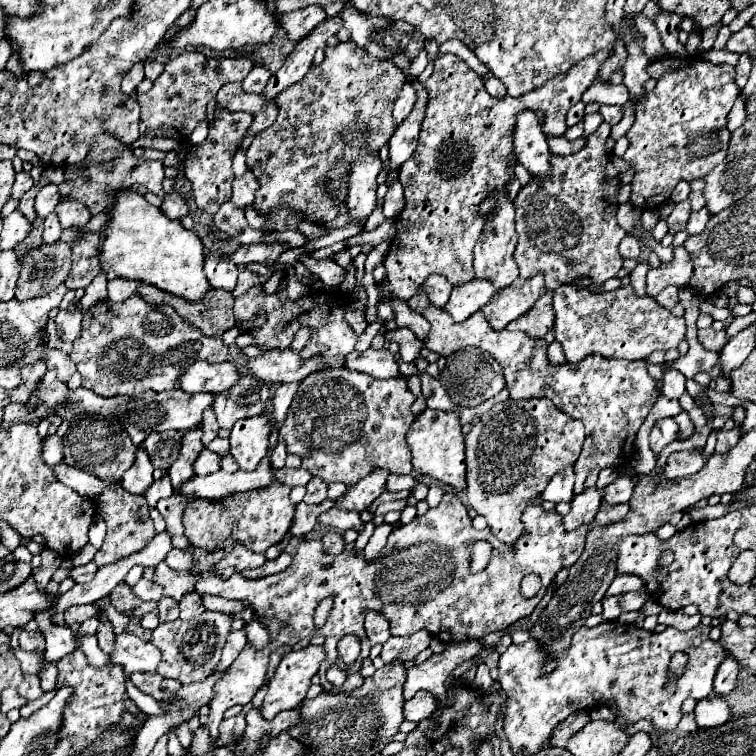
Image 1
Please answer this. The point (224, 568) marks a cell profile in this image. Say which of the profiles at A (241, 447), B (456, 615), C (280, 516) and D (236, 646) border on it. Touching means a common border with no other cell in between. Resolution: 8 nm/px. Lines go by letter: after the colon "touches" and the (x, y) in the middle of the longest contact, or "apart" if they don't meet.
A: apart
B: touches (219, 573)
C: touches (244, 547)
D: apart

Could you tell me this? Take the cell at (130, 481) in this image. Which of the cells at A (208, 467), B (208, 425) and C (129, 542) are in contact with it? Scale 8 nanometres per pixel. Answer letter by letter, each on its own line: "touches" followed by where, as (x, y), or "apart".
A: apart
B: apart
C: touches (129, 492)

